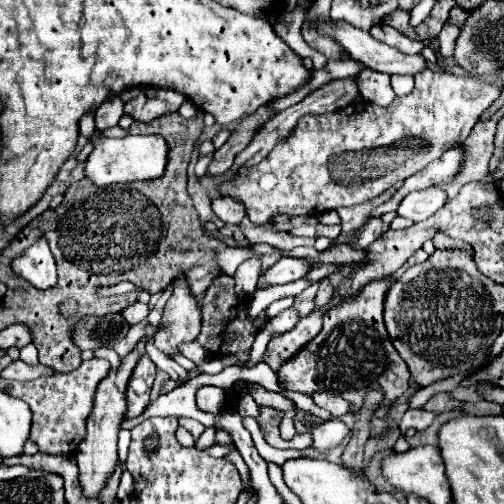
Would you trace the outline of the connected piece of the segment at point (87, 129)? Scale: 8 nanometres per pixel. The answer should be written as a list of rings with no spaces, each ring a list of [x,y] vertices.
[[[84,114],[82,120],[80,120],[80,134],[84,138],[90,138],[94,134],[94,114]]]

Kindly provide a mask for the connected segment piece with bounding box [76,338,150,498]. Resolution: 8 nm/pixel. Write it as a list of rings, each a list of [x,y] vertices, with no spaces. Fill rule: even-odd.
[[[142,338],[128,356],[120,358],[120,366],[116,370],[110,370],[108,376],[98,384],[94,406],[86,420],[86,436],[76,450],[76,462],[80,468],[80,488],[86,498],[100,498],[100,492],[108,484],[108,476],[112,476],[112,472],[118,466],[118,432],[122,428],[122,422],[126,420],[126,388],[134,366],[144,354],[144,346],[148,342],[150,338]]]

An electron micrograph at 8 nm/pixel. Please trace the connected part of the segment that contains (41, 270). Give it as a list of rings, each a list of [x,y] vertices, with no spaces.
[[[46,240],[32,244],[20,258],[12,262],[12,268],[40,290],[56,284],[56,262]]]

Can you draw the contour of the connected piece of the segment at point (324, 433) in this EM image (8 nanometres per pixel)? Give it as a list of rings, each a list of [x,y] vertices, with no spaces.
[[[328,420],[320,426],[316,426],[312,432],[312,448],[318,452],[328,452],[344,442],[344,438],[350,434],[346,424],[340,420]]]

